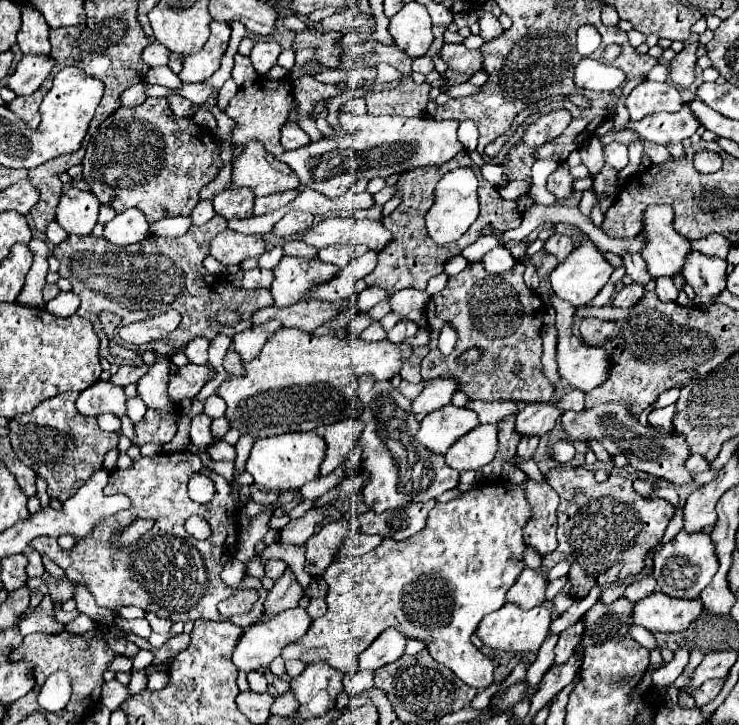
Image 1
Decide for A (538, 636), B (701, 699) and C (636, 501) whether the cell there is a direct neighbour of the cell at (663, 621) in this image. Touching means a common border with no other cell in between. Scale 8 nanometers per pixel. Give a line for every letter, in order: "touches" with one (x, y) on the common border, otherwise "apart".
A: apart
B: apart
C: apart

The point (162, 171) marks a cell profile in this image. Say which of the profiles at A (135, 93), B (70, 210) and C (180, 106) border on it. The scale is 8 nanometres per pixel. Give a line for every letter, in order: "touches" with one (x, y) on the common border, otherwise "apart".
A: touches (136, 104)
B: touches (96, 197)
C: touches (173, 110)

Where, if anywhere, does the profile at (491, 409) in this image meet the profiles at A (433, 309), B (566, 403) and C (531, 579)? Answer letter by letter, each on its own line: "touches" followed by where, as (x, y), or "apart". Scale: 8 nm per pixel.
A: touches (494, 400)
B: apart
C: apart

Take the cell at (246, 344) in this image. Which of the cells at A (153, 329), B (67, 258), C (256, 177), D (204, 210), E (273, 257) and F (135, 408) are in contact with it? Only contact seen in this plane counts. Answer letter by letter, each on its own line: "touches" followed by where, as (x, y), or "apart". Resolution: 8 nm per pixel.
A: apart
B: touches (242, 330)
C: apart
D: apart
E: apart
F: apart

